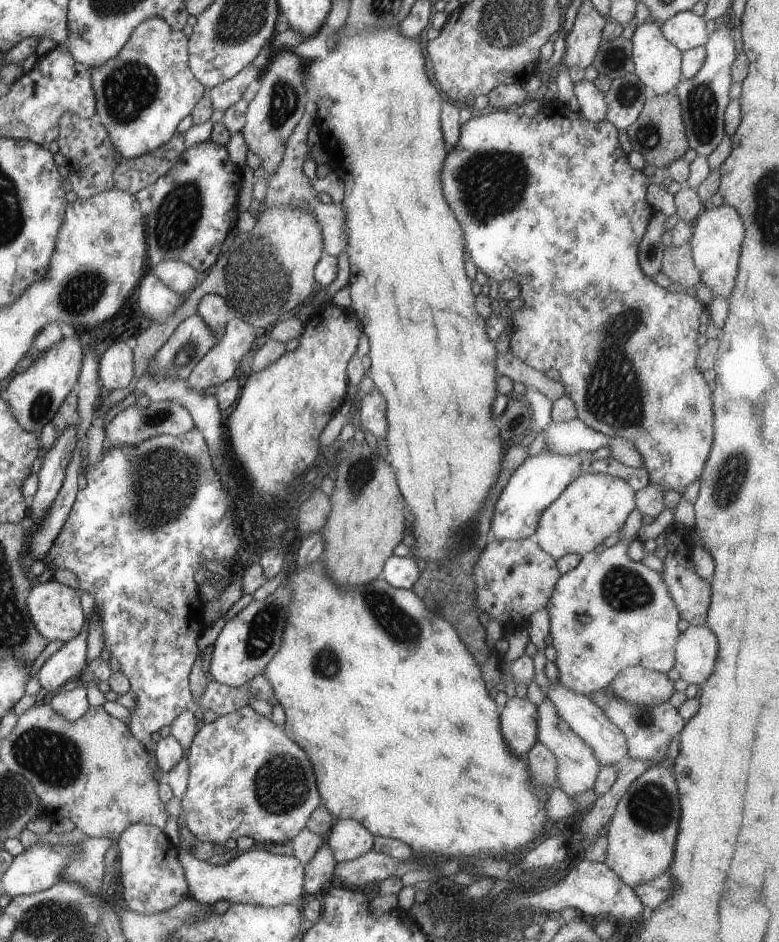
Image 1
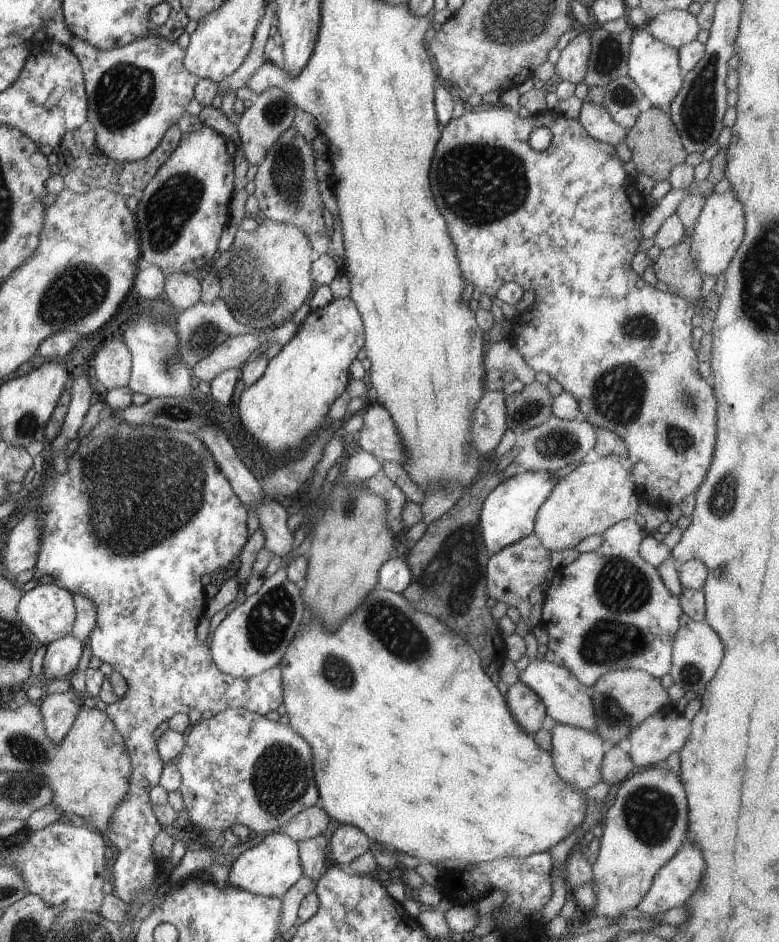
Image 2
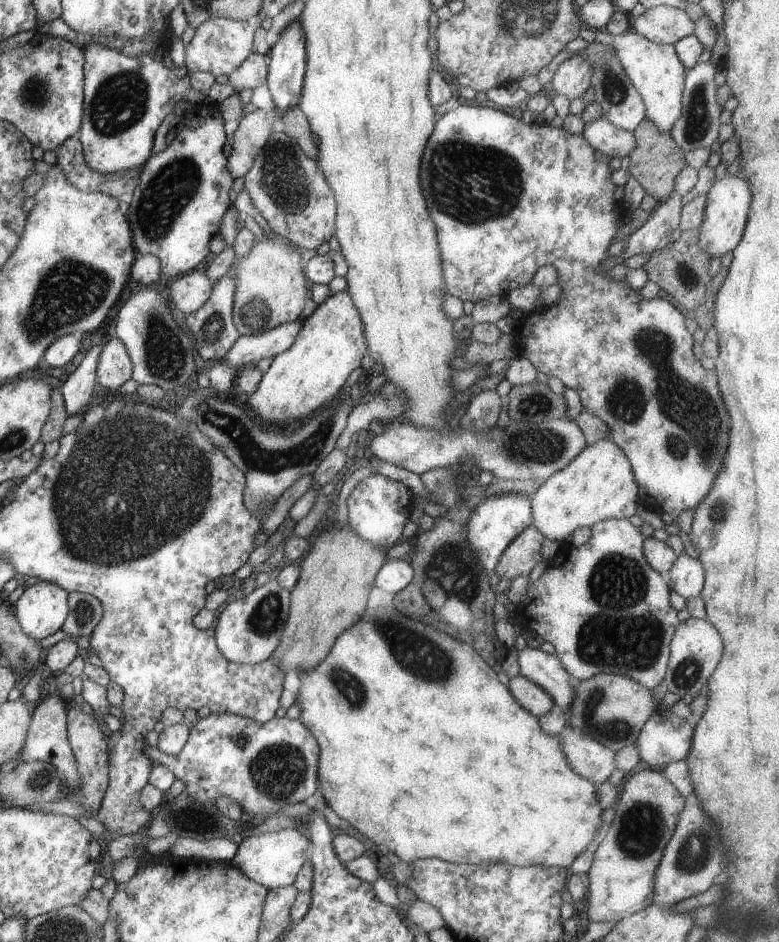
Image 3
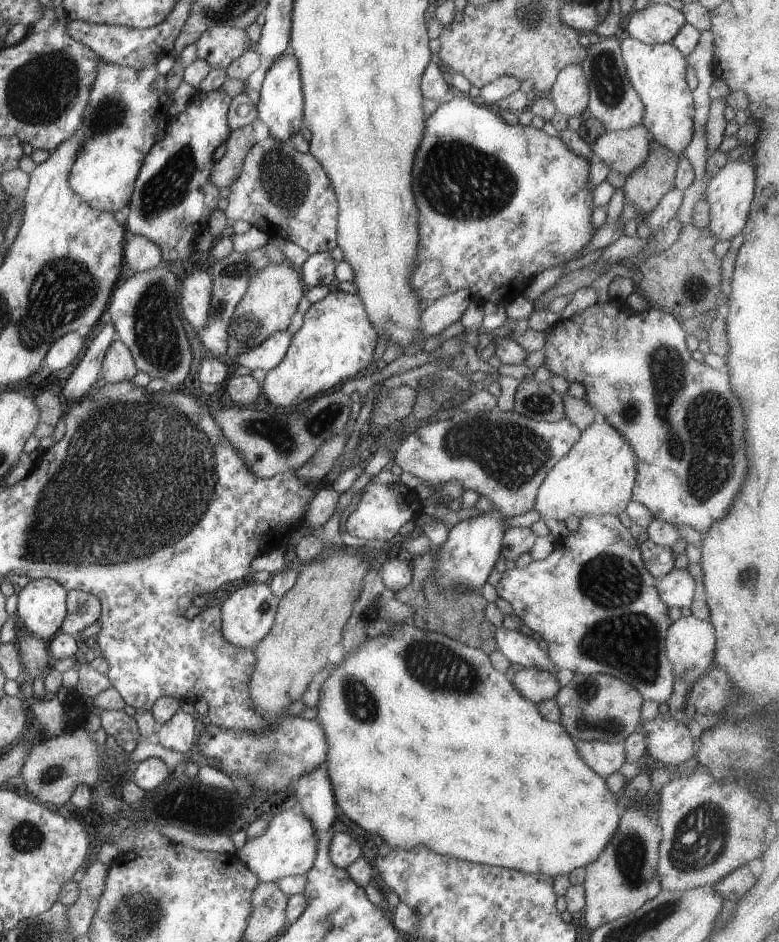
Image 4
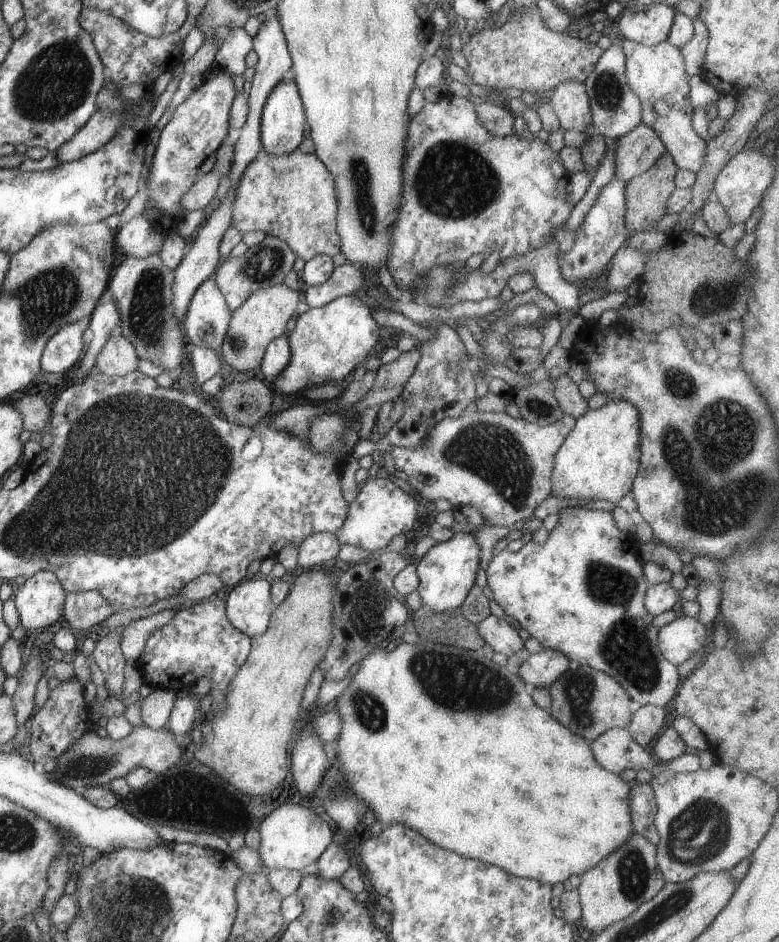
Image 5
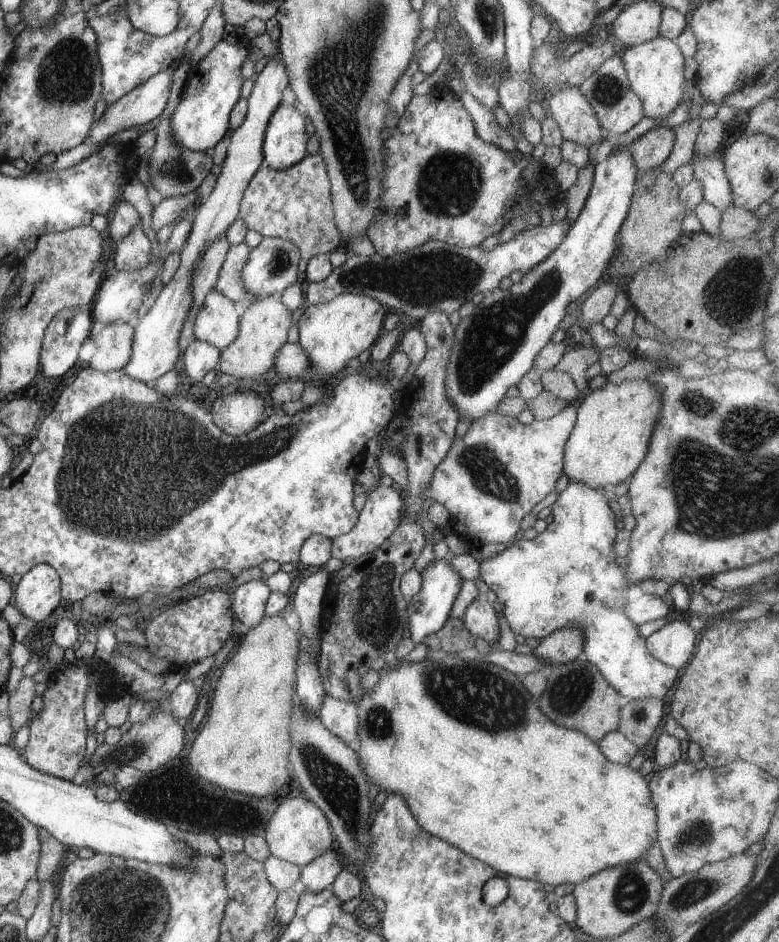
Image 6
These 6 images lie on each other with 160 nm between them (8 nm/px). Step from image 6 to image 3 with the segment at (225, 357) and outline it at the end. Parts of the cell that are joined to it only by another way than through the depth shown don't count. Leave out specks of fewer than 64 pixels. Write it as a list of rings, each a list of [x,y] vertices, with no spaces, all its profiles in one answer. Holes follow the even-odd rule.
[[[276,234],[265,235],[256,241],[251,251],[243,257],[236,256],[235,266],[235,295],[233,321],[242,335],[263,333],[284,323],[302,319],[302,310],[308,298],[308,282],[304,272],[304,262],[296,247],[288,239]]]

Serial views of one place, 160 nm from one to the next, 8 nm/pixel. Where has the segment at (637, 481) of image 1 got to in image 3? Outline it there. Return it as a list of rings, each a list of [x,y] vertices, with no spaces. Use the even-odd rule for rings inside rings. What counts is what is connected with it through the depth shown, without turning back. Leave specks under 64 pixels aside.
[[[521,493],[498,494],[476,501],[475,505],[468,519],[467,539],[483,567],[494,573],[508,545],[532,524],[531,496]]]

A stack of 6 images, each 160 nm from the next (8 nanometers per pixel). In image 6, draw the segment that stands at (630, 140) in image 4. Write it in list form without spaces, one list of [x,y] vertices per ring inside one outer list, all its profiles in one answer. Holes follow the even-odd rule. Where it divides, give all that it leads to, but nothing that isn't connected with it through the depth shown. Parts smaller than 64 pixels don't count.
[[[655,127],[628,146],[630,156],[640,172],[658,168],[670,156],[675,143],[673,127]]]

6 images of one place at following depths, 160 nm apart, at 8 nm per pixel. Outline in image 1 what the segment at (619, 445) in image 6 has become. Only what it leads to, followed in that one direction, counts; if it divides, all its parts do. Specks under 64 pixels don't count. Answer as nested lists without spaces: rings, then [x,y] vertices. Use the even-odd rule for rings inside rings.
[[[582,474],[542,512],[533,538],[555,560],[566,554],[589,557],[601,549],[605,538],[622,530],[626,518],[635,509],[635,491],[622,478]]]

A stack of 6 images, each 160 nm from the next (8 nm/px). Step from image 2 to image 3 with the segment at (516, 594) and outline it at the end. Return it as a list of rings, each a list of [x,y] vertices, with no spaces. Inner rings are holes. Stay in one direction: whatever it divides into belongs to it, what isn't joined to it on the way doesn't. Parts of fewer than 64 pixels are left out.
[[[536,527],[523,530],[502,553],[494,574],[511,581],[521,574],[529,575],[532,568],[542,561],[543,542],[544,536]]]

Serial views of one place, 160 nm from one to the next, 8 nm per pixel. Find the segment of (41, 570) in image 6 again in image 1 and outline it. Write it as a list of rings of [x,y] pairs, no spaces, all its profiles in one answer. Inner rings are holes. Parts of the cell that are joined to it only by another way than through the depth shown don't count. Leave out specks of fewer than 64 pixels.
[[[54,579],[44,584],[36,583],[26,598],[26,610],[40,636],[46,638],[49,643],[56,640],[65,642],[75,638],[88,622],[89,615],[89,612],[82,609],[79,592],[59,584]]]

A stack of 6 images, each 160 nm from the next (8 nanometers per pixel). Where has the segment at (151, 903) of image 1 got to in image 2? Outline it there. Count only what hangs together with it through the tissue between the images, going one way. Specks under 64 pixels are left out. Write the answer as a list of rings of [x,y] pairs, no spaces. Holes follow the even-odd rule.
[[[112,416],[112,420],[110,424],[107,424],[104,420],[100,420],[86,438],[77,438],[79,446],[76,448],[74,454],[68,457],[68,470],[66,473],[58,474],[52,467],[45,468],[42,482],[37,488],[39,491],[39,488],[42,486],[41,500],[36,510],[42,510],[44,512],[44,518],[40,518],[40,520],[44,520],[42,522],[44,526],[40,526],[42,536],[40,536],[40,546],[38,546],[40,550],[38,550],[38,556],[36,556],[35,566],[38,576],[51,576],[58,586],[66,588],[73,595],[78,593],[94,602],[97,611],[96,628],[88,636],[86,645],[90,648],[92,656],[96,656],[102,662],[110,664],[113,671],[118,672],[127,683],[128,690],[126,690],[124,697],[120,697],[120,700],[117,700],[114,704],[108,704],[104,709],[106,714],[110,716],[110,720],[114,722],[114,726],[118,728],[118,732],[122,734],[122,740],[124,740],[124,746],[128,750],[130,764],[132,764],[132,774],[130,774],[130,780],[128,780],[128,792],[126,792],[124,800],[118,804],[118,808],[114,810],[114,816],[110,820],[110,826],[108,826],[104,837],[112,842],[112,848],[116,853],[116,861],[114,862],[114,866],[112,866],[112,874],[114,875],[113,893],[122,902],[130,904],[130,902],[134,902],[134,898],[138,894],[144,894],[144,892],[150,892],[152,888],[156,888],[158,876],[160,876],[159,864],[161,860],[158,860],[154,856],[152,842],[154,842],[154,838],[158,836],[162,829],[158,818],[156,818],[156,814],[154,814],[154,808],[152,808],[152,804],[150,803],[149,793],[152,788],[159,786],[165,764],[158,755],[154,731],[162,722],[166,722],[168,718],[172,718],[174,714],[183,713],[188,715],[194,709],[200,711],[200,713],[208,710],[208,712],[216,715],[218,712],[232,708],[242,708],[255,714],[267,716],[268,713],[277,711],[278,707],[283,704],[284,694],[280,664],[262,672],[262,674],[256,674],[252,678],[233,678],[228,674],[224,674],[222,670],[218,670],[218,666],[212,661],[210,647],[206,642],[197,639],[197,626],[205,614],[207,604],[205,600],[206,587],[202,585],[201,578],[206,574],[211,575],[213,572],[216,572],[216,569],[228,570],[230,565],[234,567],[235,572],[238,572],[238,568],[240,568],[240,554],[249,538],[248,528],[246,526],[247,509],[232,491],[230,482],[222,474],[220,466],[216,464],[208,448],[206,448],[202,440],[199,440],[195,434],[181,432],[180,430],[170,430],[170,428],[166,430],[166,428],[146,426],[146,424],[132,426],[132,424],[122,422],[122,420],[119,422],[114,421],[114,416]]]

